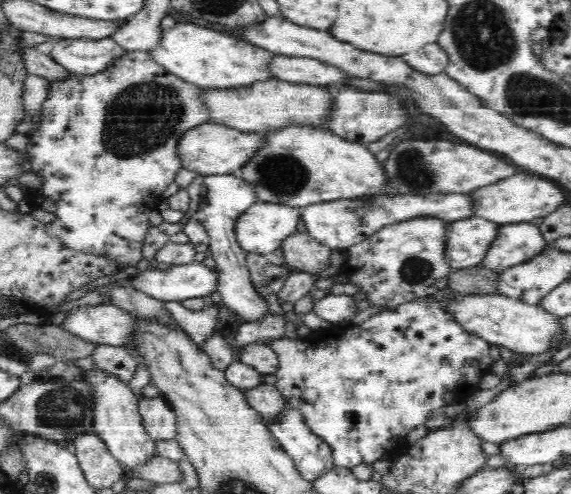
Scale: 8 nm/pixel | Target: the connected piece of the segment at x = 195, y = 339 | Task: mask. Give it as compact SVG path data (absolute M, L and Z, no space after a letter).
M164 301L163 304L182 323L188 341L194 347L204 351L207 343L219 336L216 330L218 310L210 308L210 303L200 311L192 311L184 306L182 301Z

